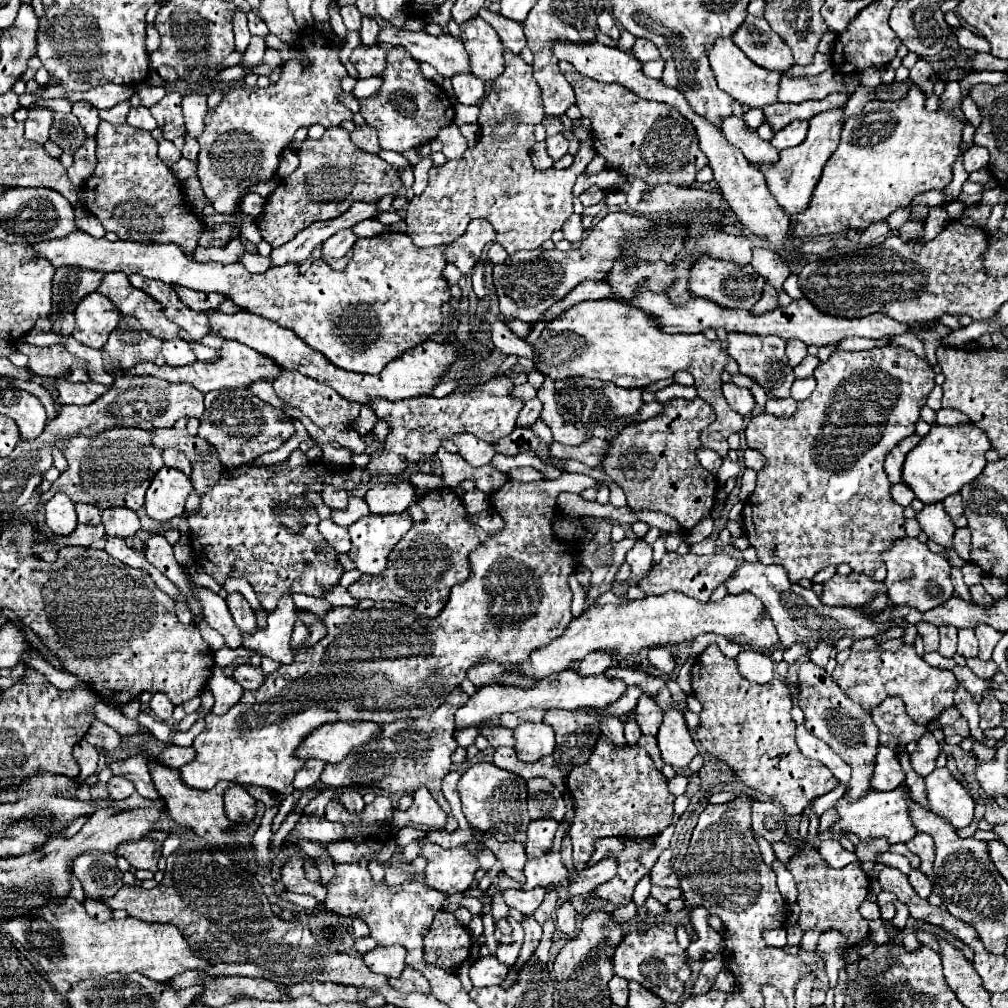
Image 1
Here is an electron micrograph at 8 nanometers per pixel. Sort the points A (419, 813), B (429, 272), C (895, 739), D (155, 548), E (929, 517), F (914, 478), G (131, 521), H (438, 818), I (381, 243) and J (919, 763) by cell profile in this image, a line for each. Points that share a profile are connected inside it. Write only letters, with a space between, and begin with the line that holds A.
A H
B I
C
D
E
F
G
J

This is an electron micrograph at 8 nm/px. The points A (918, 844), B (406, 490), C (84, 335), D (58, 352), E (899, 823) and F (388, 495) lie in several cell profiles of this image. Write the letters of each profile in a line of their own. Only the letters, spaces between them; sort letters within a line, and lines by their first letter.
A
B F
C
D
E

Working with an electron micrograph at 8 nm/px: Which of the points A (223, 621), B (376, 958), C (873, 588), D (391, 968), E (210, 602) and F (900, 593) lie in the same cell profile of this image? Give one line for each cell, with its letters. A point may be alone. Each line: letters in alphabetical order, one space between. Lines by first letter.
A E
B D
C
F

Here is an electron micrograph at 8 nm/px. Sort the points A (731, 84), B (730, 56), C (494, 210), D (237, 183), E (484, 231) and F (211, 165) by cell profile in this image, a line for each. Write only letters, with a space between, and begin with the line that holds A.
A B
C
D F
E

